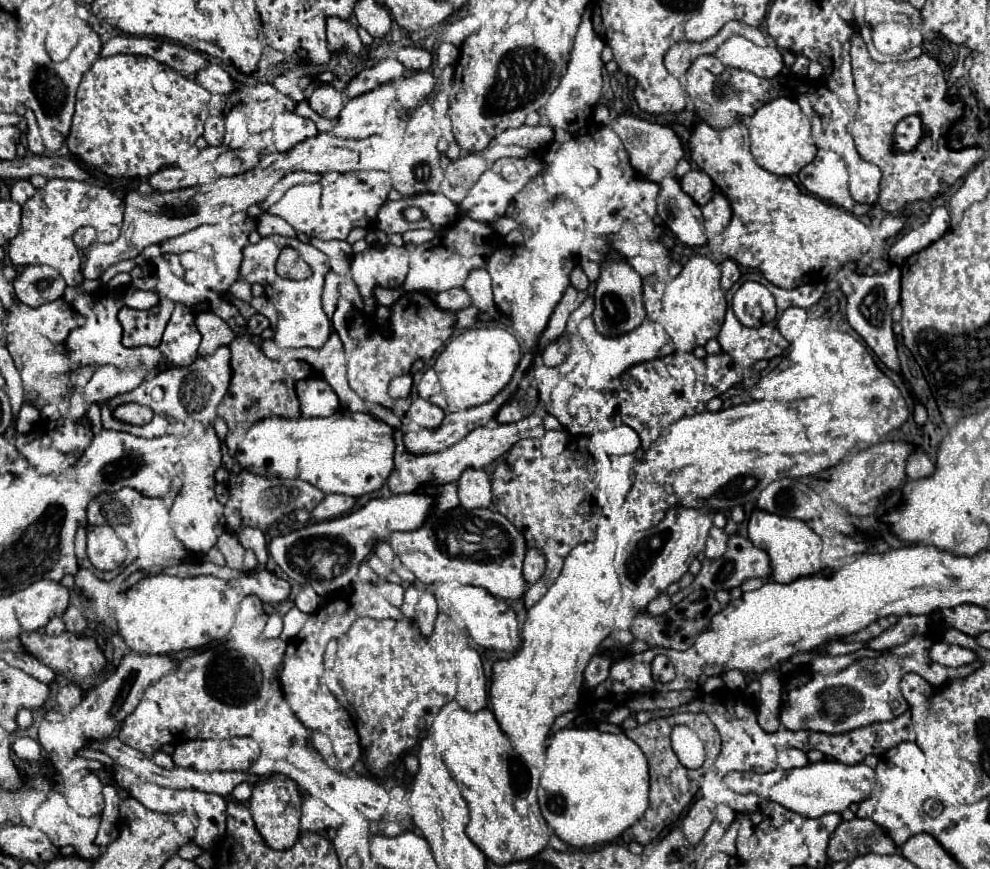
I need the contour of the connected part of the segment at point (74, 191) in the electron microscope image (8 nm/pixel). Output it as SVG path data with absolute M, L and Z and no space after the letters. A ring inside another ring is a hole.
M50 178L44 188L22 204L22 226L16 238L8 242L8 256L14 266L22 264L48 264L54 266L66 280L68 286L82 286L82 262L78 260L78 248L72 242L72 236L78 228L91 226L96 230L97 240L112 243L118 240L123 226L124 201L108 188L80 182Z

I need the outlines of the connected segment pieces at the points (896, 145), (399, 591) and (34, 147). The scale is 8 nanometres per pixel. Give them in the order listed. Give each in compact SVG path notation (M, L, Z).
M910 114L906 118L902 118L892 134L892 149L894 152L910 152L918 146L920 138L922 138L922 118L918 114Z
M392 582L382 584L382 586L380 586L380 594L386 596L386 600L388 600L392 606L396 606L396 608L400 608L402 602L404 602L404 588L398 586L398 584L392 584Z
M26 110L24 114L26 122L28 122L28 150L32 154L44 154L44 142L42 142L42 136L40 136L40 128L38 128L38 122L36 122L36 116L32 114L32 110Z

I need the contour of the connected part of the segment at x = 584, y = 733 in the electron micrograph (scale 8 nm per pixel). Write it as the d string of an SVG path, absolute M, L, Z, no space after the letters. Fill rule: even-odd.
M566 727L556 732L548 742L538 800L544 820L558 838L574 848L588 848L618 838L626 828L630 828L644 816L648 808L648 786L646 758L638 744L634 744L626 734L608 734L594 727Z

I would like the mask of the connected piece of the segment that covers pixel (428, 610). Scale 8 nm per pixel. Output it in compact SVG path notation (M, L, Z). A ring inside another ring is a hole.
M424 590L420 596L420 602L416 606L416 614L418 614L418 626L424 638L430 638L432 630L434 630L434 622L438 616L438 604L432 592Z

